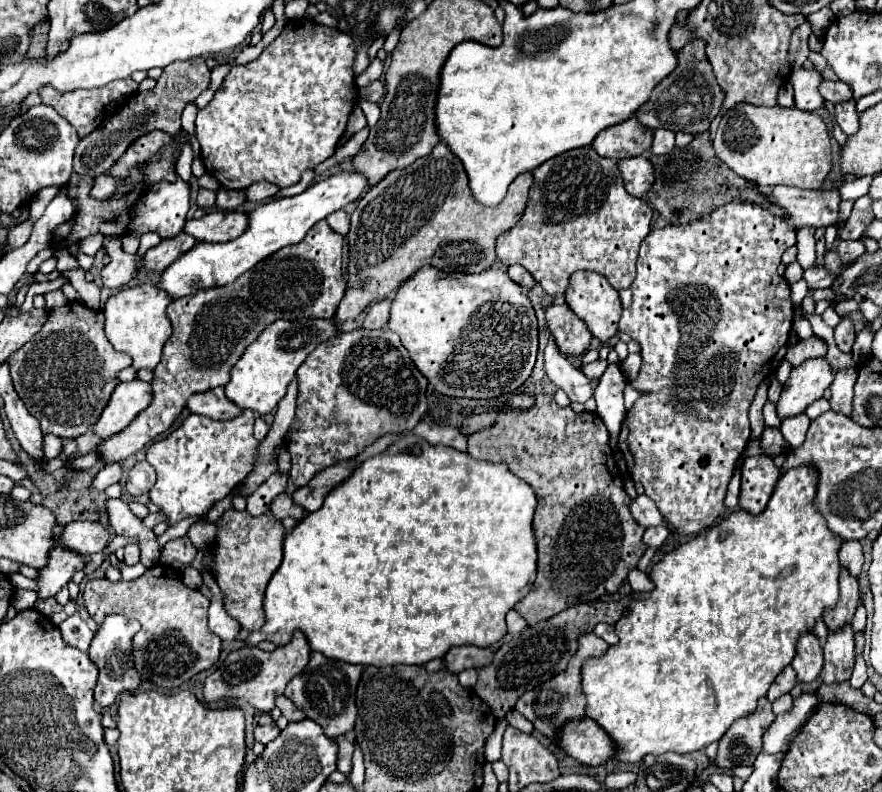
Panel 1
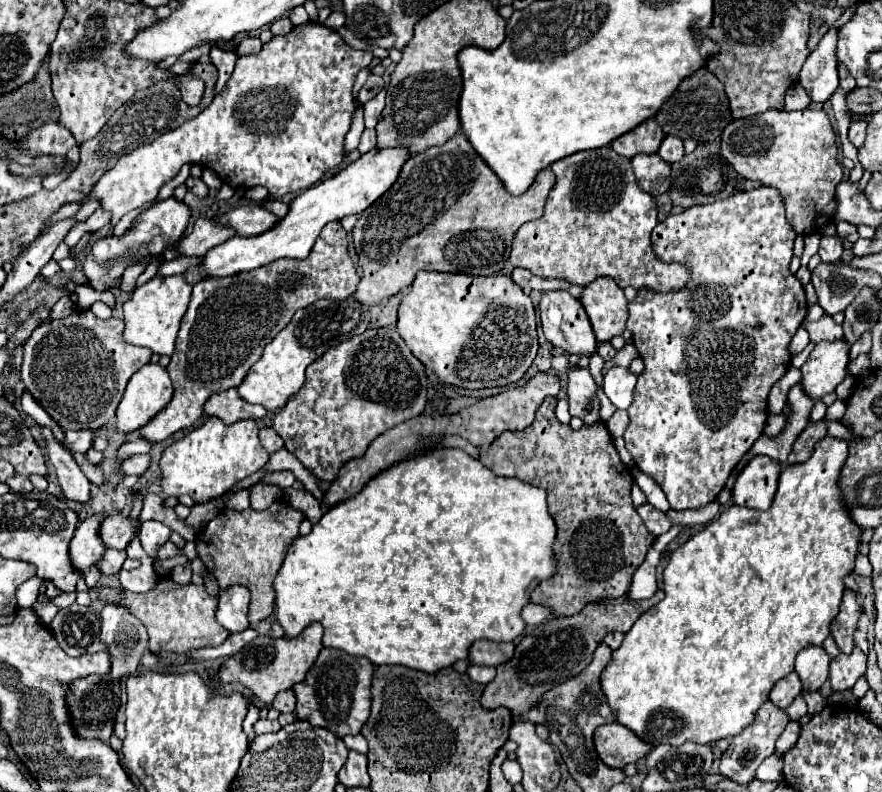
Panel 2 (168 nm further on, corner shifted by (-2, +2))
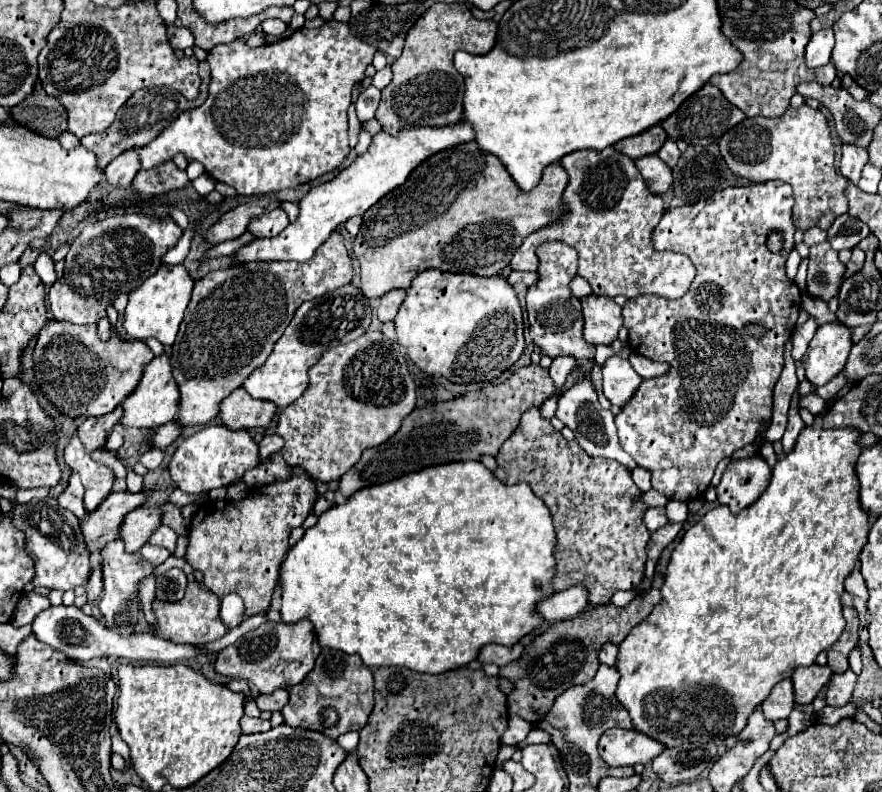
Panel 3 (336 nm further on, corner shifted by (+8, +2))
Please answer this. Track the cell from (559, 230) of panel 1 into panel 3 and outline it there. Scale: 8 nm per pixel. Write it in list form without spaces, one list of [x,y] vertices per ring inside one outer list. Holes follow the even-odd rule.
[[[613,146],[605,150],[579,150],[561,158],[561,166],[569,172],[569,184],[563,194],[567,214],[543,230],[529,234],[511,260],[513,270],[537,270],[535,248],[549,240],[561,240],[579,252],[579,276],[585,278],[599,296],[615,298],[623,294],[635,298],[641,294],[657,294],[663,298],[681,298],[693,278],[695,266],[685,254],[657,252],[651,244],[651,232],[665,214],[661,196],[653,194],[635,162],[619,154]]]

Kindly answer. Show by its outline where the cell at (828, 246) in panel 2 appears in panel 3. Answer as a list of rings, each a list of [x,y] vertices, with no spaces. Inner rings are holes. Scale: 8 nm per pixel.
[[[817,226],[809,228],[809,230],[805,232],[805,236],[803,236],[803,242],[805,242],[807,246],[815,246],[815,244],[825,242],[825,240],[827,240],[827,232],[823,232],[823,230],[817,228]]]

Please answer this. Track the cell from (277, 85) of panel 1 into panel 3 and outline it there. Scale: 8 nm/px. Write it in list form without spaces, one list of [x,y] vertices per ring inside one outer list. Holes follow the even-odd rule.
[[[337,20],[325,22],[315,30],[299,28],[293,36],[261,48],[249,48],[245,38],[217,44],[207,56],[211,66],[209,98],[199,108],[183,112],[167,130],[163,130],[163,134],[159,134],[161,138],[155,138],[149,146],[137,148],[141,168],[157,166],[159,162],[171,160],[177,152],[183,152],[189,160],[201,162],[211,178],[233,186],[237,196],[267,196],[311,182],[325,172],[335,170],[349,154],[347,108],[351,104],[353,88],[363,82],[365,68],[371,64],[375,52],[377,48],[373,44],[359,40],[351,34],[347,24]]]

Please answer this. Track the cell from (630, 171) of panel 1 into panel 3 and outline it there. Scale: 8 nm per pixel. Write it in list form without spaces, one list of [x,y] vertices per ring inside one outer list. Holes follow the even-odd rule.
[[[653,154],[653,156],[643,156],[643,158],[639,158],[635,164],[637,164],[639,172],[643,174],[649,190],[653,190],[655,194],[667,192],[667,188],[669,188],[671,182],[673,182],[671,168],[669,168],[657,154]]]

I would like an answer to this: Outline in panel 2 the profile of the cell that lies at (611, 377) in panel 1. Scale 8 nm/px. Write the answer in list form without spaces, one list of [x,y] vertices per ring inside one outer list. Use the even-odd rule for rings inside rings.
[[[613,366],[603,378],[603,392],[619,410],[625,410],[633,400],[635,382],[637,376],[633,376],[627,368]]]

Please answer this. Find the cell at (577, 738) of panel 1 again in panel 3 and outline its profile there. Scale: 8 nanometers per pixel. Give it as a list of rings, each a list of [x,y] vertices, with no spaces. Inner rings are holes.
[[[623,728],[607,730],[607,734],[603,734],[599,744],[601,744],[599,746],[601,758],[609,766],[647,764],[665,750],[661,742],[649,738],[647,734]]]

